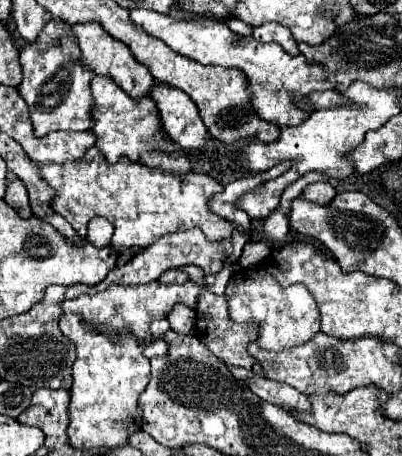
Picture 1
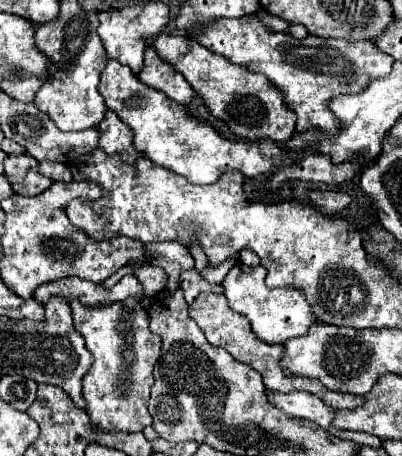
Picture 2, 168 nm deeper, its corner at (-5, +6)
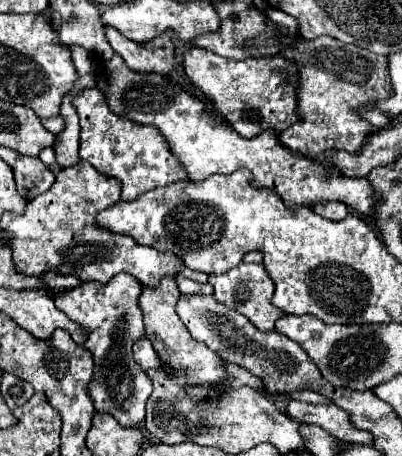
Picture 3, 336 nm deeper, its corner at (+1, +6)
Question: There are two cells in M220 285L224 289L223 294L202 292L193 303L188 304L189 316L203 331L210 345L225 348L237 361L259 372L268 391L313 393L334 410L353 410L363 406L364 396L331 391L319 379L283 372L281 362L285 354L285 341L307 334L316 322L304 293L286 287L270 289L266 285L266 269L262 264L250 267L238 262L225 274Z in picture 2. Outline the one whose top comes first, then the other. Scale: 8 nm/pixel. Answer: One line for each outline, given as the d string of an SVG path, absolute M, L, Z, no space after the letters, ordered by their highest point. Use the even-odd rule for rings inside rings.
M238 262L225 274L220 285L230 309L245 316L255 336L267 344L284 344L290 338L301 337L316 322L304 293L286 287L270 289L266 285L266 269L262 264L250 267Z
M211 292L199 293L193 303L188 304L189 316L197 323L199 329L203 331L210 345L223 347L237 361L246 363L260 373L265 388L268 391L276 393L289 393L291 391L306 391L319 396L327 406L334 410L353 410L356 407L363 406L364 396L331 391L323 386L319 379L303 377L301 375L288 375L283 372L281 362L283 354L285 354L284 344L267 344L255 336L251 323L248 322L245 316L236 313L230 309L227 304L226 297L223 294L215 294Z

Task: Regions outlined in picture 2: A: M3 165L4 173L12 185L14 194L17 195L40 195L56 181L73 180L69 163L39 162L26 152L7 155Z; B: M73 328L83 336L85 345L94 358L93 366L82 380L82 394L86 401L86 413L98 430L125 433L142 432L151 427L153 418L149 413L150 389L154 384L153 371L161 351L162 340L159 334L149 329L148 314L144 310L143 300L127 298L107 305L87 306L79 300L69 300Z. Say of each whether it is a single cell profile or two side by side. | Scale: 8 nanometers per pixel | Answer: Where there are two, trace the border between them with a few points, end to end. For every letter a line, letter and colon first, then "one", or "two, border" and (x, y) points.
A: two, border (40, 162), (37, 165), (37, 169), (44, 175), (56, 180)
B: one

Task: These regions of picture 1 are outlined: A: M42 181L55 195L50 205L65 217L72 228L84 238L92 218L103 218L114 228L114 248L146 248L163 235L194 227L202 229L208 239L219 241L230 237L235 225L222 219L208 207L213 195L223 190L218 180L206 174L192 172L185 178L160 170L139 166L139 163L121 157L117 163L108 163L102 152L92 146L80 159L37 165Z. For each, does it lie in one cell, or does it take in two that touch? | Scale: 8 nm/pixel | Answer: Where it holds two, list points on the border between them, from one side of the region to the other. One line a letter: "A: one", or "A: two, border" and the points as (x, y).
A: one

